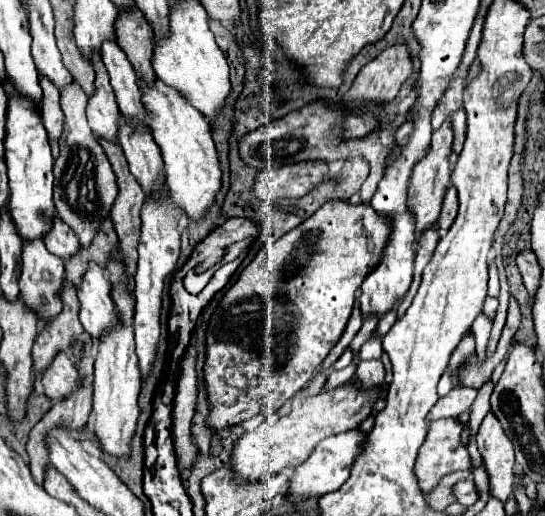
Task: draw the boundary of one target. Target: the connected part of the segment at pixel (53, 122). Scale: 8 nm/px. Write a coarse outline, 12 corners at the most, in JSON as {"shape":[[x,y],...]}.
{"shape":[[39,75],[43,125],[49,139],[63,131],[59,89],[45,75]]}

